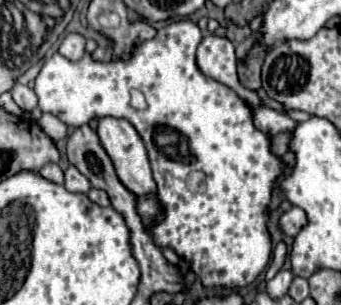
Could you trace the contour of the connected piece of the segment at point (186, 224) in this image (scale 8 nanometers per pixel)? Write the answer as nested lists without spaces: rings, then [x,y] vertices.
[[[179,19],[179,21],[173,21],[169,25],[165,25],[163,29],[157,31],[155,39],[151,41],[145,41],[143,45],[139,45],[133,53],[133,57],[125,63],[125,61],[107,61],[107,63],[97,63],[89,57],[89,53],[85,53],[85,57],[81,61],[69,61],[65,59],[61,53],[55,53],[51,55],[49,59],[45,59],[39,75],[35,77],[35,93],[39,97],[39,109],[41,111],[47,111],[47,113],[53,113],[55,117],[59,117],[63,123],[67,125],[73,125],[73,127],[81,127],[85,123],[89,123],[91,119],[95,117],[123,117],[127,119],[135,129],[137,133],[141,135],[145,147],[147,147],[147,155],[149,155],[149,163],[151,163],[151,171],[153,171],[153,179],[157,183],[157,191],[155,191],[155,197],[157,197],[157,203],[163,211],[163,217],[161,219],[155,219],[153,225],[151,225],[151,237],[153,237],[153,243],[157,243],[159,247],[171,247],[181,259],[185,259],[187,263],[191,263],[191,271],[197,275],[197,279],[203,283],[203,287],[223,287],[223,289],[241,289],[241,287],[247,287],[249,283],[253,283],[259,273],[267,267],[269,259],[271,259],[271,233],[269,233],[269,227],[267,227],[267,221],[269,221],[269,203],[271,203],[271,197],[273,197],[273,189],[275,189],[275,183],[277,179],[283,175],[285,171],[285,163],[279,155],[273,153],[271,149],[271,137],[267,133],[263,133],[261,129],[255,127],[253,123],[253,109],[249,107],[247,101],[243,101],[231,87],[211,79],[211,77],[205,77],[201,73],[201,69],[197,67],[197,59],[195,59],[195,51],[197,51],[197,45],[201,43],[201,31],[199,27],[189,21],[189,19]]]

